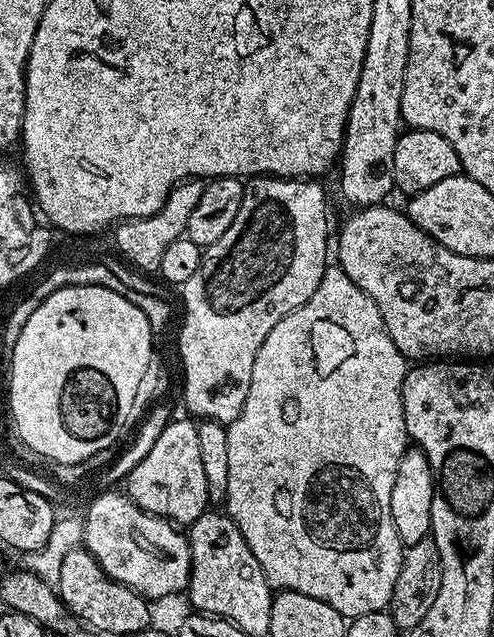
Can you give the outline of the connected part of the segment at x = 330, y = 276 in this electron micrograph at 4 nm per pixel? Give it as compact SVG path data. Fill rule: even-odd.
M328 267L310 299L297 307L297 311L285 315L285 319L275 321L272 329L267 329L265 341L259 345L256 358L251 360L249 395L243 400L241 413L226 426L229 481L225 512L237 523L241 535L245 537L245 543L249 543L249 551L257 555L257 563L261 563L261 571L272 590L288 589L301 595L313 595L313 599L329 603L333 611L348 619L369 615L378 609L386 610L390 606L405 550L403 540L397 535L397 527L393 527L389 495L393 495L393 479L397 479L397 467L403 453L409 448L401 399L403 380L408 368L407 358L401 351L397 351L393 339L389 339L377 303L373 303L373 299L369 299L369 295L365 295L365 291L361 291L361 287L357 287L353 279L349 279L349 275L345 275L345 271L338 267Z

